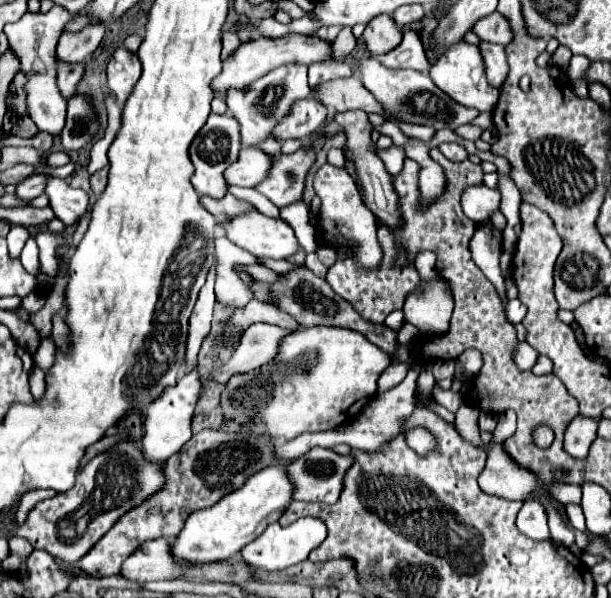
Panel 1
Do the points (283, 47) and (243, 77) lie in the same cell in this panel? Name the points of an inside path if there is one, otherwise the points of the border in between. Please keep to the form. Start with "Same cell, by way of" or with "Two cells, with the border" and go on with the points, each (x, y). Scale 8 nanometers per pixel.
Same cell, by way of (262, 61)

